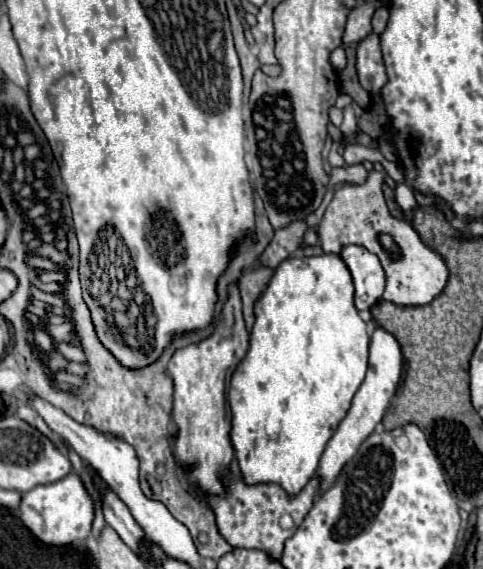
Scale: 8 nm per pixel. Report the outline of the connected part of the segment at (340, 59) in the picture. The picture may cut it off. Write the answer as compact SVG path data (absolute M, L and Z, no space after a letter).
M338 47L338 49L332 51L332 55L330 55L330 63L332 63L332 67L336 69L336 73L340 73L340 71L346 67L346 53L344 53L342 47Z

